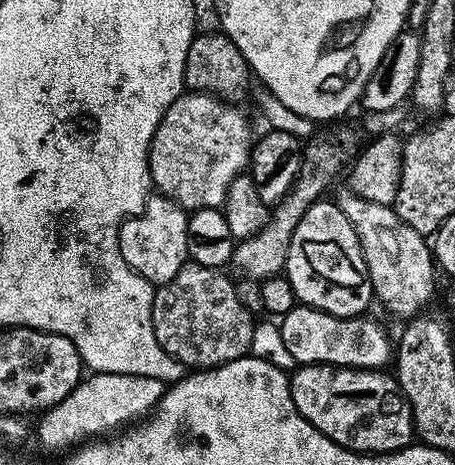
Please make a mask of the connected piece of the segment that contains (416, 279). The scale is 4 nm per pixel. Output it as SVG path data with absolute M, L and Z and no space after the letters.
M343 190L337 203L361 242L361 254L365 258L374 299L378 303L380 300L395 316L412 318L420 315L435 296L437 265L431 255L430 243L413 230L413 226L401 222L392 205L365 202L365 198L357 198L350 190Z

